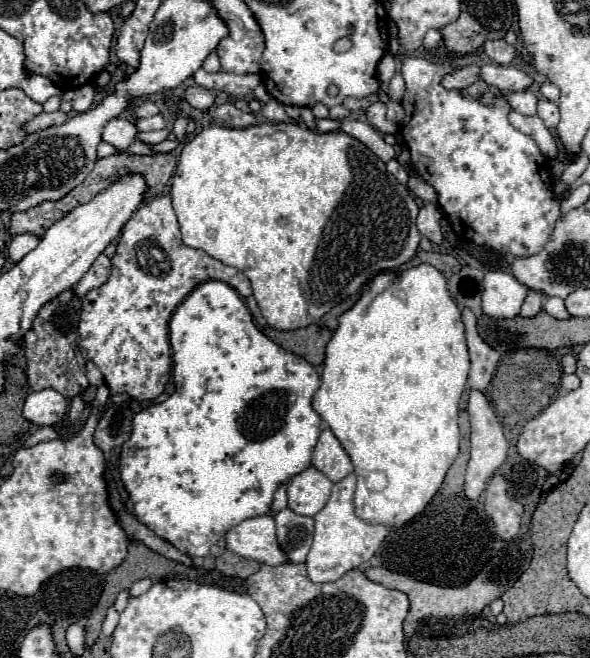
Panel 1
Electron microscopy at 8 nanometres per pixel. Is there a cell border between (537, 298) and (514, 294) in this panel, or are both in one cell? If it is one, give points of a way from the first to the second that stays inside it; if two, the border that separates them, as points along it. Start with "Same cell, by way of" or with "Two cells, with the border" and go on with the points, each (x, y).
Two cells, with the border (519, 316), (520, 309), (524, 304), (525, 298), (528, 296), (529, 290)

